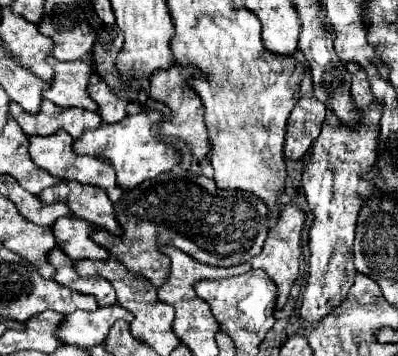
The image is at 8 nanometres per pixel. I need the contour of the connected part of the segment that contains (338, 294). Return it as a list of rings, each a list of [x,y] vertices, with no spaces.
[[[355,62],[346,64],[346,69],[353,75],[351,94],[355,106],[363,110],[365,124],[359,130],[351,130],[345,126],[325,128],[313,144],[313,154],[303,170],[303,190],[313,212],[313,224],[309,228],[309,278],[307,290],[303,294],[303,306],[299,312],[301,328],[315,328],[327,314],[331,314],[347,296],[349,288],[355,282],[357,270],[353,268],[353,234],[357,224],[359,206],[363,206],[363,198],[371,198],[375,188],[361,178],[375,164],[375,146],[379,138],[379,120],[381,120],[381,104],[373,100],[369,76]]]

